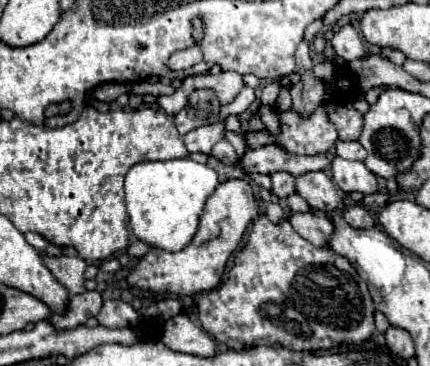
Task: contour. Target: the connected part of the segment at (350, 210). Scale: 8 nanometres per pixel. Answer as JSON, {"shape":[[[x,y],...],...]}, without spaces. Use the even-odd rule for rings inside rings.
{"shape":[[[354,204],[354,206],[348,206],[344,210],[344,220],[354,226],[354,228],[372,228],[374,226],[374,218],[370,216],[370,212],[360,206],[360,204]]]}

